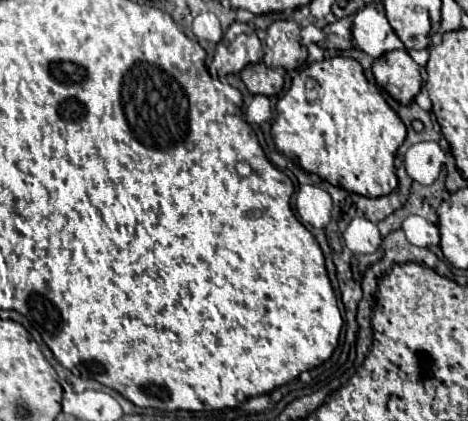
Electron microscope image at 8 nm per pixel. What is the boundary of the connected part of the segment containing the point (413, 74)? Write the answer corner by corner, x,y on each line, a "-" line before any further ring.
404,49
378,57
372,65
372,71
376,83
402,105
410,105
422,87
420,67

